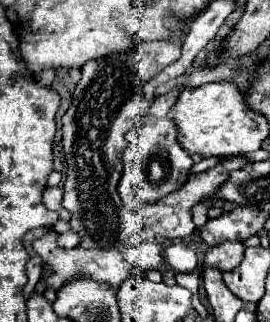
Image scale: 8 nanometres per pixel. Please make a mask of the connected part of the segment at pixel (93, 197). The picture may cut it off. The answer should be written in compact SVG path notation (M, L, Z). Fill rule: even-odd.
M172 35L164 41L138 41L136 51L112 53L82 67L82 79L74 89L74 99L62 117L62 147L68 163L62 205L72 213L70 225L78 233L82 249L120 247L128 237L138 233L142 219L136 211L128 211L118 195L122 175L122 153L126 149L126 133L138 117L150 107L144 99L144 85L166 65L180 57L184 35Z

